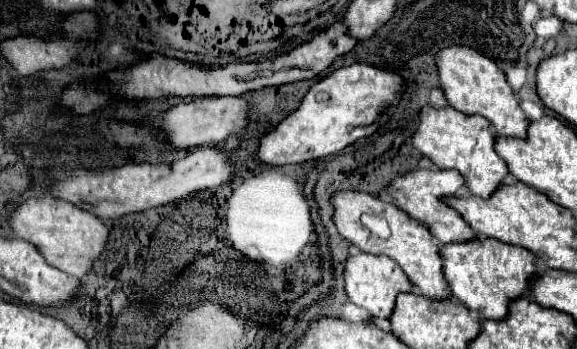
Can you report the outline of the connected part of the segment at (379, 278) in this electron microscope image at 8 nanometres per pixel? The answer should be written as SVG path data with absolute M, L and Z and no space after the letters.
M359 253L355 257L349 257L343 269L343 281L345 281L345 293L351 303L367 309L373 317L387 319L395 305L395 295L411 291L411 281L403 273L403 269L391 261L389 257L375 257L367 253Z

